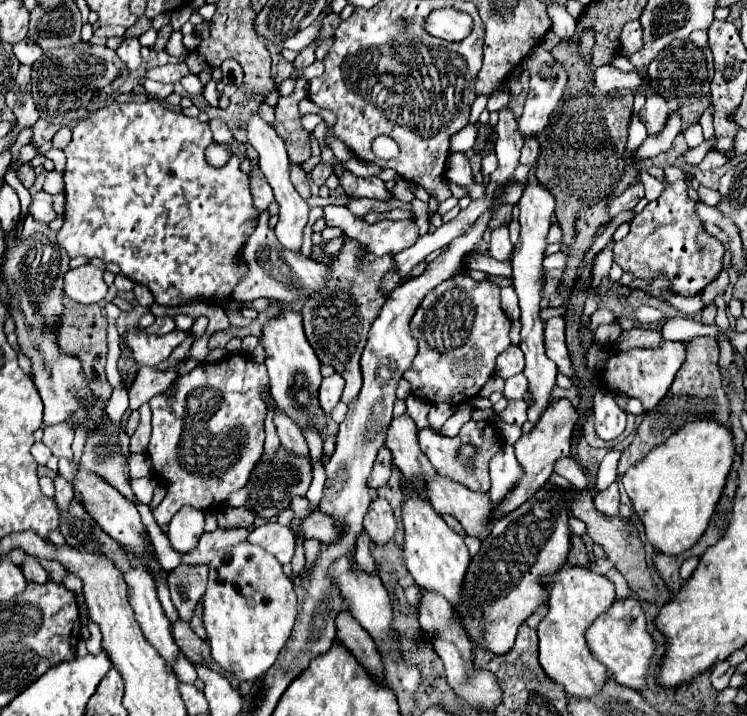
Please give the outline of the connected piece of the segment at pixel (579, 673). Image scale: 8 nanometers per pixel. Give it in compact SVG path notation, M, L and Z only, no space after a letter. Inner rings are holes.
M565 564L553 576L541 576L541 584L547 590L547 616L537 626L539 634L539 664L547 676L559 682L569 696L591 698L603 688L609 672L599 660L593 658L585 644L585 630L591 622L611 608L615 602L615 586L601 574L583 566Z

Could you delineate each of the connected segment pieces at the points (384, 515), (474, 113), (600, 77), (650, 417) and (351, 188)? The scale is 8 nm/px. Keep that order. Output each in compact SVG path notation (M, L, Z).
M375 496L375 500L371 500L371 508L363 518L363 526L373 542L385 544L389 538L393 538L397 522L389 502L383 496Z
M486 95L476 97L475 101L471 106L470 118L469 123L475 124L479 120L480 114L486 108Z
M601 66L595 72L595 88L601 92L609 92L615 88L629 88L629 90L637 90L639 86L645 84L645 78L641 74L625 74L613 66Z
M703 336L703 338L693 338L687 342L687 358L685 358L683 366L679 368L669 392L663 396L663 400L653 410L649 410L645 414L643 422L637 428L635 440L631 442L629 448L625 448L625 452L619 460L619 466L617 466L619 476L623 476L627 472L627 468L631 468L639 460L643 460L643 456L647 456L647 452L651 452L665 438L669 438L671 432L675 432L675 416L699 414L701 418L711 418L723 426L729 426L731 406L729 406L727 394L723 390L723 378L717 368L717 358L719 358L719 346L717 346L715 338Z
M343 170L343 174L339 176L339 182L345 190L345 194L355 196L355 198L375 198L375 200L389 200L393 198L389 194L389 190L385 188L385 184L371 176L371 178L357 178L353 172Z

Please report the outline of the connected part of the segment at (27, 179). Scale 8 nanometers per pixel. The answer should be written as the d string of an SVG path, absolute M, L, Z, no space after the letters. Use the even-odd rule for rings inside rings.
M29 164L19 166L19 168L17 168L17 176L19 176L19 180L21 180L21 184L23 184L25 188L31 188L33 182L35 182L35 172L33 172L33 168L31 168Z

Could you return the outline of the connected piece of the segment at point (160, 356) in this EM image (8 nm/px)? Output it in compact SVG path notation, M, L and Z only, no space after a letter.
M127 326L127 344L139 366L157 366L187 338L187 332L173 330L165 336L149 336L139 326Z

